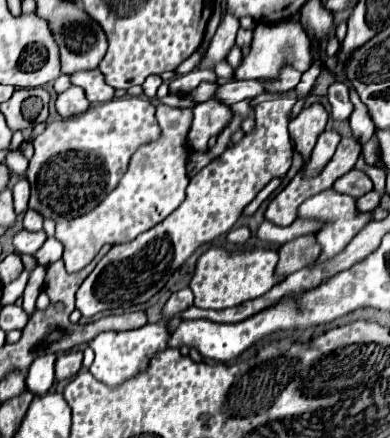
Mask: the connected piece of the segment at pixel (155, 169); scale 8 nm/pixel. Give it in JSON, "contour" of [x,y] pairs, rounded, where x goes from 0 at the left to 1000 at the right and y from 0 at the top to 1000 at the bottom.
{"contour":[[[405,240],[400,272],[415,295],[410,317],[354,336],[354,345],[333,363],[328,395],[308,409],[303,427],[231,486],[144,509],[144,546],[164,555],[159,596],[174,623],[215,614],[262,568],[262,559],[328,555],[349,546],[369,523],[385,523],[400,509],[421,505],[421,495],[431,495],[472,459],[472,436],[482,427],[477,368],[487,354],[477,317],[492,285],[492,249],[446,249],[431,240]]]}

